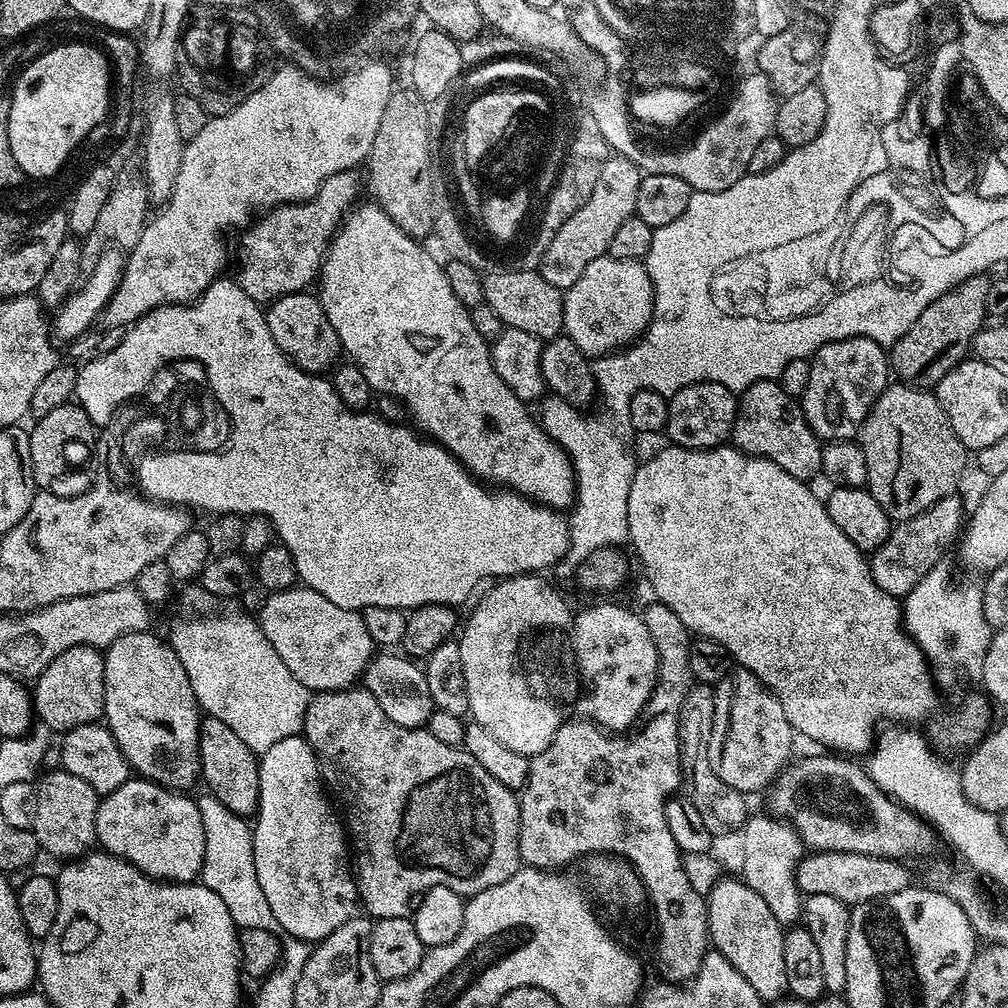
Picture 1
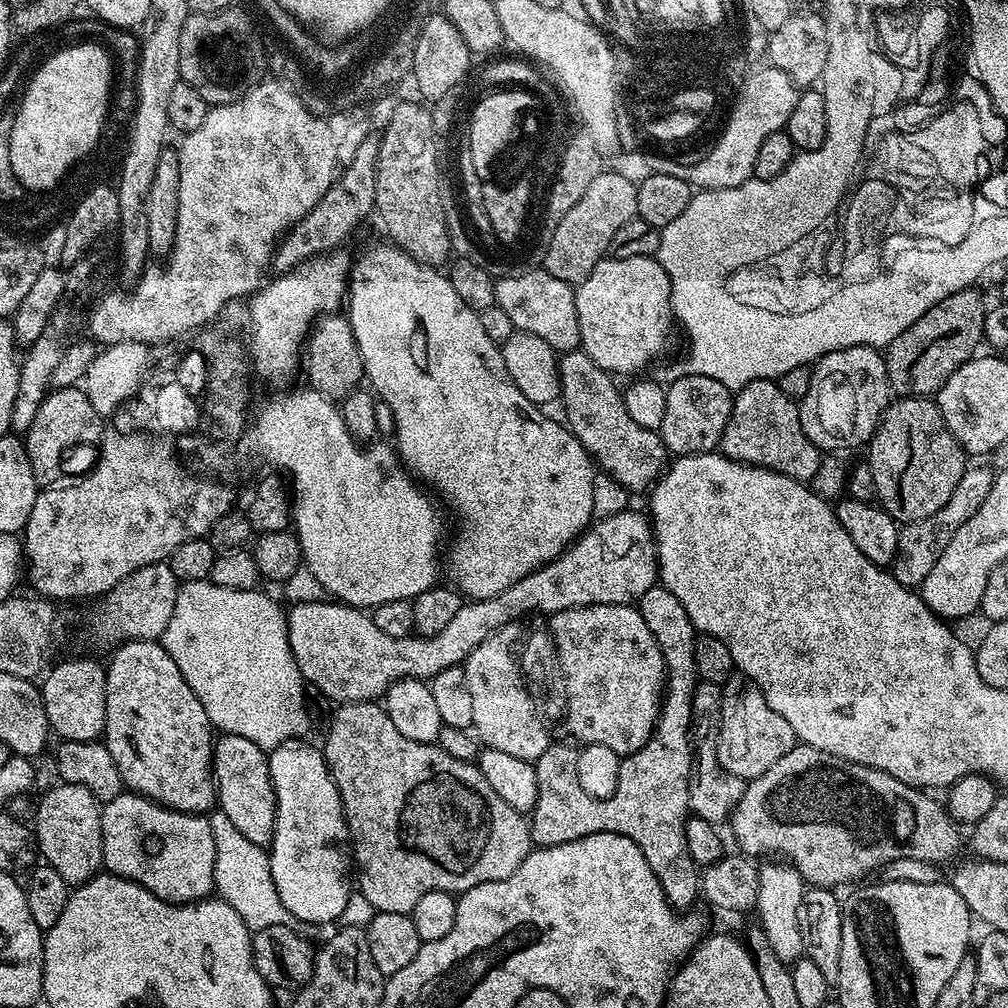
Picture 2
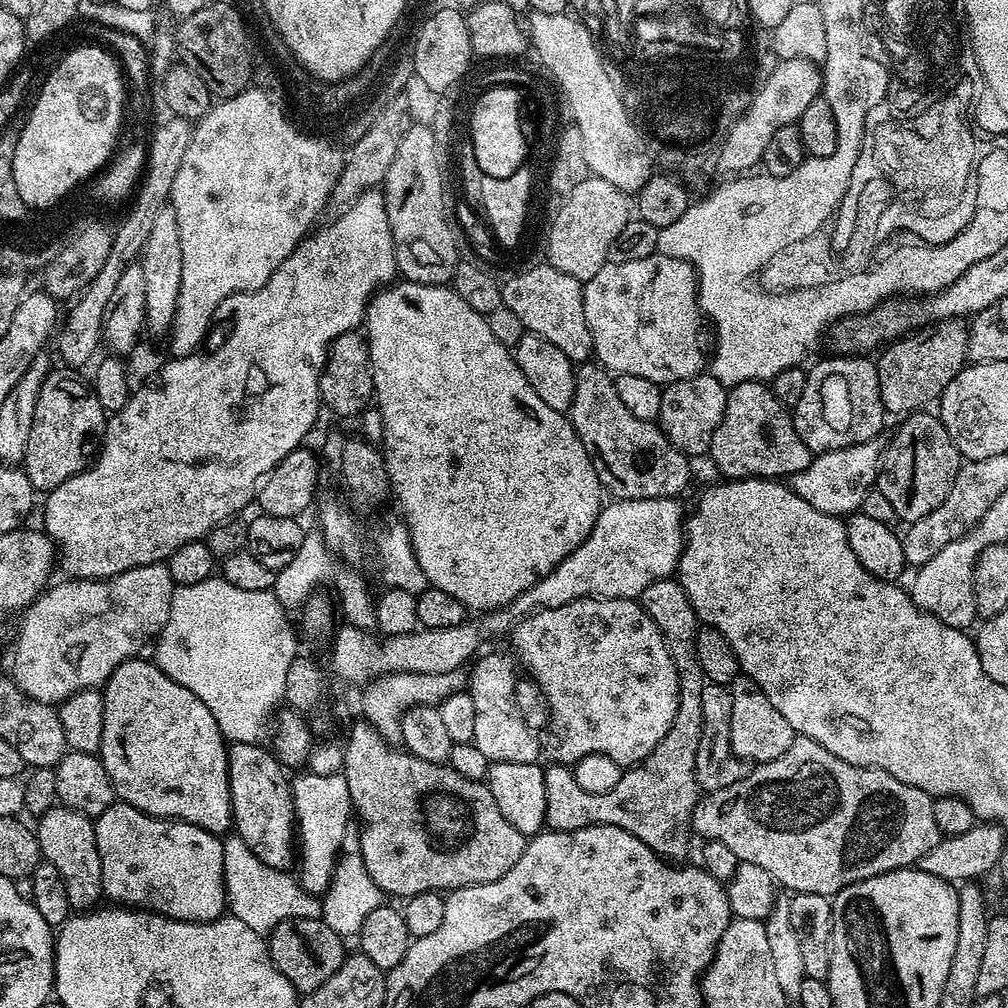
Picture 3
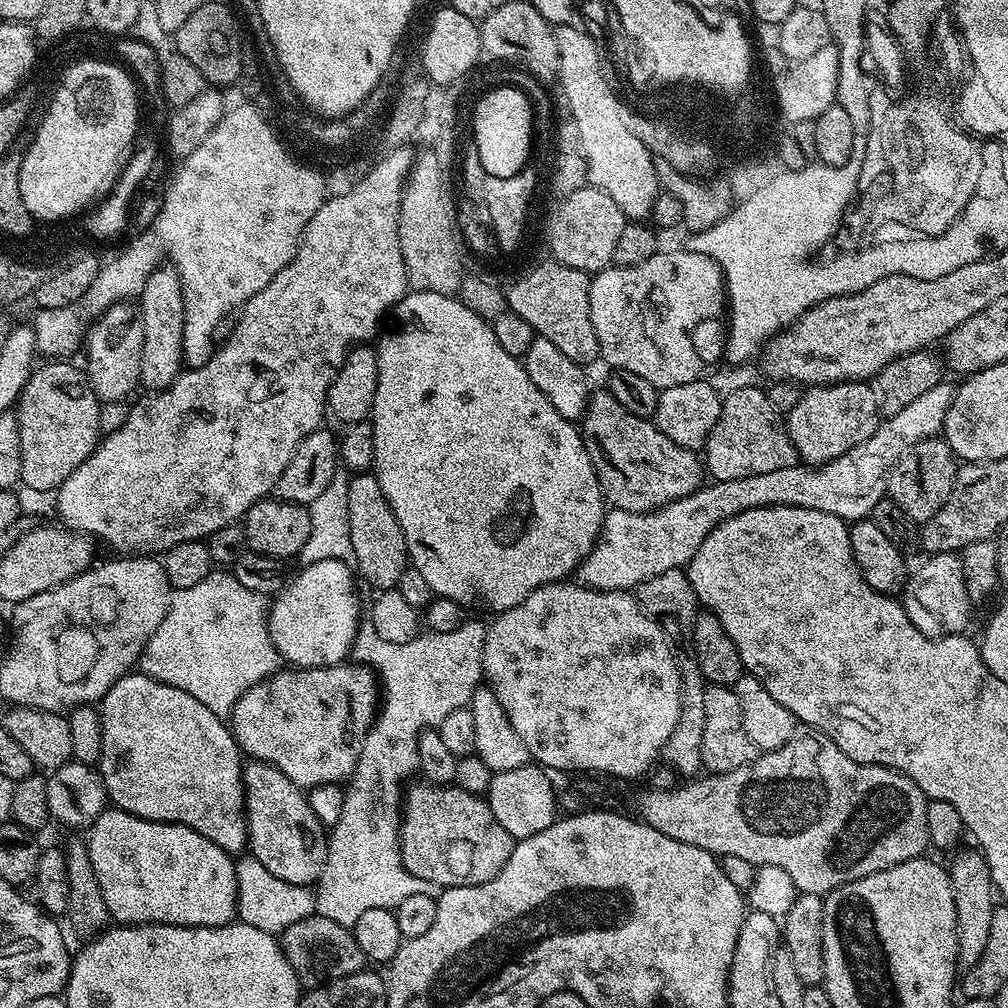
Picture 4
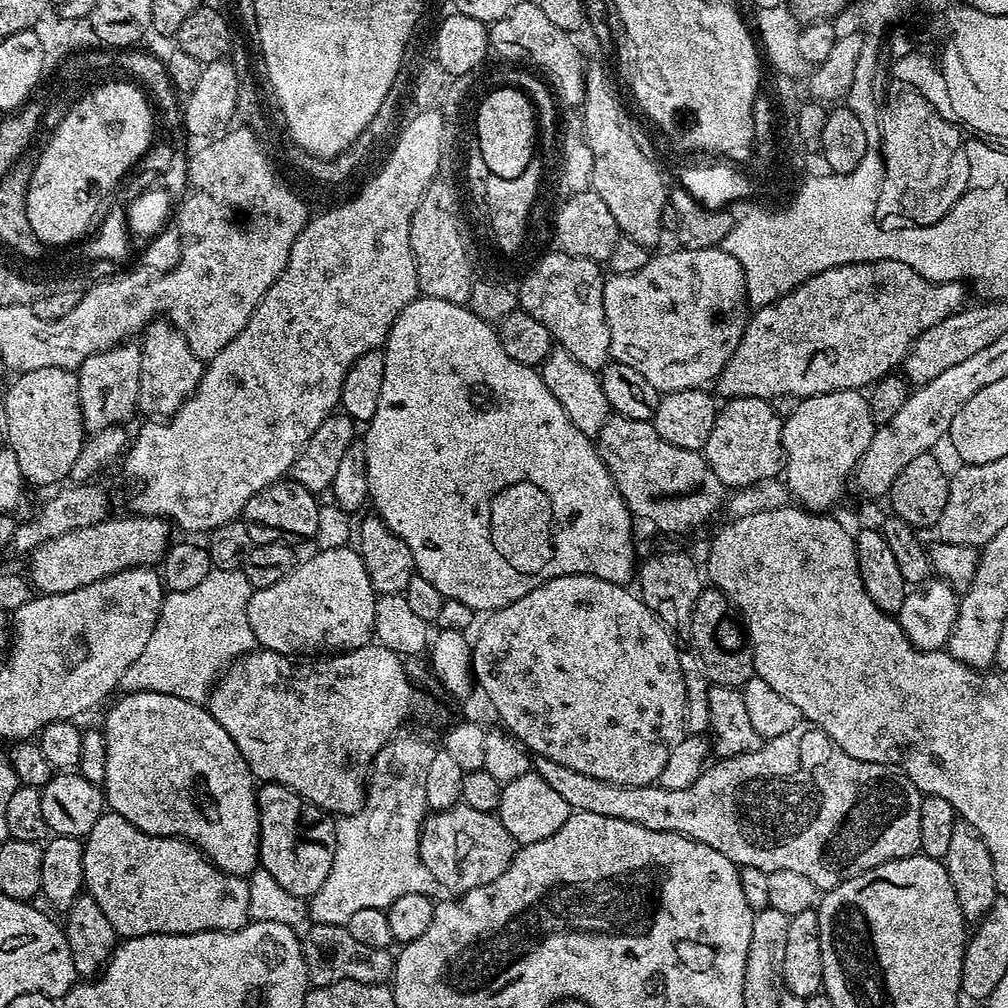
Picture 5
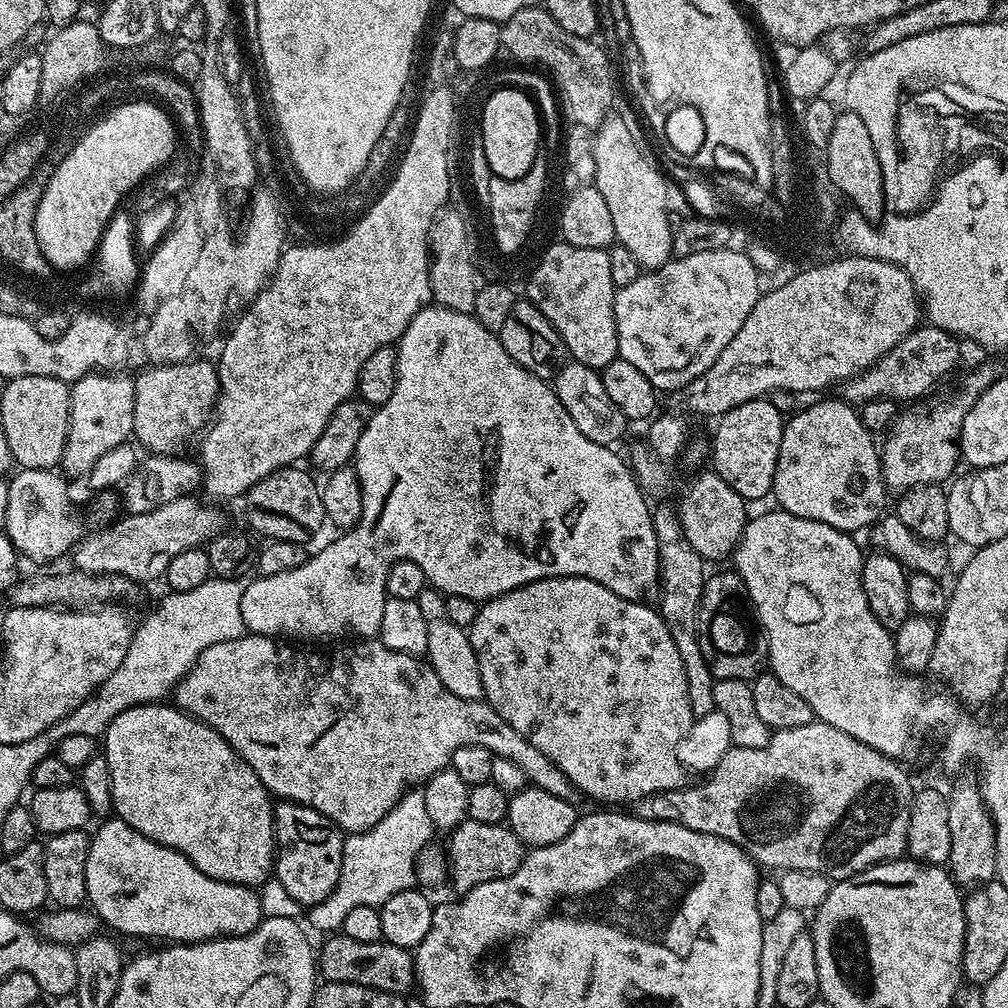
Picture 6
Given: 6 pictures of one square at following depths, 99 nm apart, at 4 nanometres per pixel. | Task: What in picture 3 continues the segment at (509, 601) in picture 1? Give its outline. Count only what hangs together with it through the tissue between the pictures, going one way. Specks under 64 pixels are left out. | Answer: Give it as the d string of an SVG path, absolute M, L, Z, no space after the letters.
M500 652L483 656L471 665L472 676L470 672L466 680L466 691L474 698L474 738L471 744L478 746L478 751L486 754L486 758L494 764L537 763L542 756L541 741L538 736L528 736L528 728L524 728L524 724L520 724L520 716L516 716L516 704L512 704L512 676L518 671L517 661L511 655L503 656Z

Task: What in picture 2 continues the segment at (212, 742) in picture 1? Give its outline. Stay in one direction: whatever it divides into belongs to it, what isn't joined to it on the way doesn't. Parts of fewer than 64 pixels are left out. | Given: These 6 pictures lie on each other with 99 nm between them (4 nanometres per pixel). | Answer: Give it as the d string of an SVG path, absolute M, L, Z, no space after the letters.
M229 732L217 735L212 745L212 778L216 781L216 799L219 811L234 822L234 827L245 838L255 844L271 845L274 834L274 822L276 821L276 795L270 778L270 766L268 765L268 752L260 748L250 738L238 738L238 734Z

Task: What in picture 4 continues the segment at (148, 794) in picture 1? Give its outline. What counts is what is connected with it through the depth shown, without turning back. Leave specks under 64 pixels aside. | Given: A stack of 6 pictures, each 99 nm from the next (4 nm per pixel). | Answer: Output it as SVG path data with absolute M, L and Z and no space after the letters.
M108 806L87 829L86 843L90 862L94 862L98 886L102 886L102 898L106 898L106 910L117 925L177 924L183 928L217 928L237 919L236 860L214 846L210 838L202 838L198 830L190 830L181 824L138 818L126 810Z

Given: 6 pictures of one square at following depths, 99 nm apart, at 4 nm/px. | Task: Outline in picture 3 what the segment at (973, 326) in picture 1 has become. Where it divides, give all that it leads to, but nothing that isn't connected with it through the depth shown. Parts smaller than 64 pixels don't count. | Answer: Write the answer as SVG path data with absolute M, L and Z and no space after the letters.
M937 320L891 341L875 361L883 408L889 415L909 415L937 401L946 386L965 367L968 357L968 330L961 320Z

